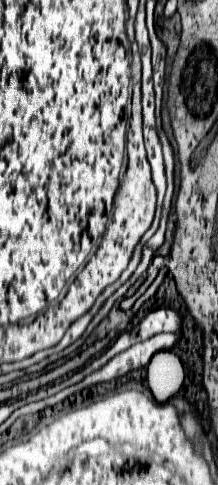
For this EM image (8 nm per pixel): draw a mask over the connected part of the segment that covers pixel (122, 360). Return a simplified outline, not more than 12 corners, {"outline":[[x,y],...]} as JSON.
{"outline":[[157,334],[111,358],[101,370],[75,384],[109,382],[147,366],[153,354],[173,350],[179,334]]}

